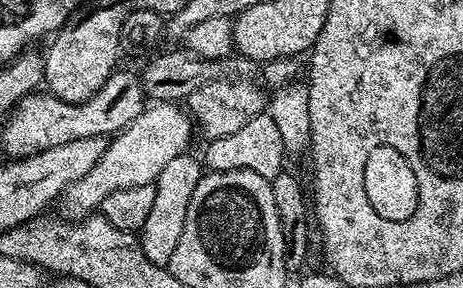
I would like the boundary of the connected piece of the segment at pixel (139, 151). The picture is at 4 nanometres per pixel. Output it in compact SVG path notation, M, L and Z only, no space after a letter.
M153 102L146 105L145 111L126 130L122 130L106 145L99 164L95 164L95 168L91 168L91 172L87 172L87 176L83 176L83 180L79 180L65 191L63 203L65 202L67 209L77 213L74 215L85 216L96 211L101 202L107 196L111 196L113 192L119 192L123 188L135 188L139 184L147 184L148 182L156 183L159 172L163 172L163 164L175 160L175 156L184 154L190 149L189 141L192 140L193 134L195 135L195 123L178 103Z

